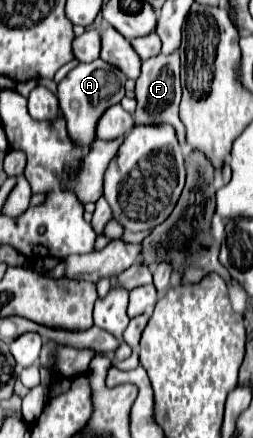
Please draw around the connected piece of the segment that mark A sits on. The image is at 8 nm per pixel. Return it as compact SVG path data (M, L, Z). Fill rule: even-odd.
M96 59L92 63L80 63L58 83L60 111L66 119L68 135L70 139L74 139L74 143L78 143L78 147L88 147L92 141L96 141L98 119L102 117L102 111L120 103L120 99L124 97L124 83L124 73L102 59Z

